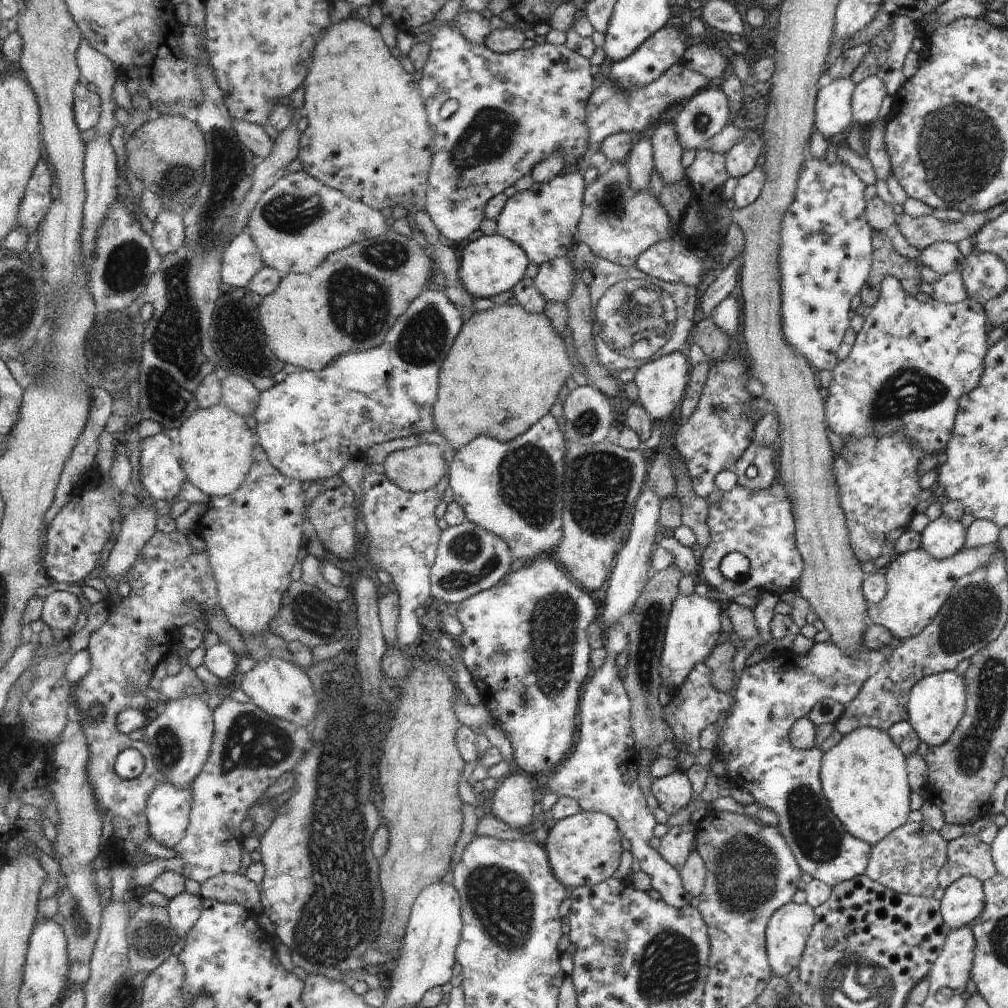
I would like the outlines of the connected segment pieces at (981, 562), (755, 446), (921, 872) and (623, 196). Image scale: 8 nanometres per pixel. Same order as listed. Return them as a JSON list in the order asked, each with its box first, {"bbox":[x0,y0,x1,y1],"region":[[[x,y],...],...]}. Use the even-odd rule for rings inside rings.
[{"bbox":[868,541,1003,642],"region":[[[997,541],[975,548],[963,547],[958,554],[944,560],[932,558],[922,547],[896,554],[883,570],[887,580],[886,596],[880,604],[869,605],[868,621],[883,626],[899,642],[916,636],[937,617],[956,582],[988,566],[996,552],[1003,552]]]},{"bbox":[735,440,776,490],"region":[[[755,440],[751,442],[750,448],[743,453],[740,460],[736,462],[735,473],[738,476],[737,485],[744,486],[746,490],[766,490],[776,479],[776,468],[774,467],[774,446],[762,446]],[[754,466],[756,476],[748,478],[746,468]]]},{"bbox":[865,821,947,897],"region":[[[908,821],[904,826],[897,828],[884,840],[880,840],[871,846],[870,858],[865,875],[879,882],[882,886],[892,889],[894,892],[914,897],[933,897],[939,887],[937,879],[938,871],[946,864],[947,840],[936,829],[929,829],[925,823],[913,823]]]},{"bbox":[579,161,674,267],"region":[[[628,161],[611,162],[608,168],[602,169],[598,179],[588,185],[586,214],[579,228],[579,240],[585,242],[596,255],[627,267],[637,266],[639,258],[647,250],[670,240],[674,234],[674,222],[652,189],[638,192],[632,188]]]}]

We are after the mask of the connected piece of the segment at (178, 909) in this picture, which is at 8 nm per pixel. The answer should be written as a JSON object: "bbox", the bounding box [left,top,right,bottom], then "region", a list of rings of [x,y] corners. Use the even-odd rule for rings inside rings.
{"bbox":[168,890,206,938],"region":[[[186,890],[180,893],[180,896],[171,899],[168,907],[178,938],[186,938],[194,930],[202,916],[204,902],[206,899],[201,894],[194,895]]]}

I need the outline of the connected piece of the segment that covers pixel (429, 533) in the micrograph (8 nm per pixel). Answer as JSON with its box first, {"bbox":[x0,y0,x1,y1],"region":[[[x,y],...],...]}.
{"bbox":[360,471,443,650],"region":[[[375,471],[364,478],[363,491],[365,496],[360,500],[360,512],[364,516],[369,530],[369,566],[373,572],[380,568],[388,572],[394,580],[401,597],[401,610],[398,632],[398,646],[406,650],[416,650],[424,637],[424,627],[421,617],[418,617],[418,608],[425,605],[434,605],[432,572],[435,568],[443,530],[438,524],[436,508],[442,502],[438,490],[433,488],[426,492],[413,493],[400,488],[386,473],[377,474]]]}

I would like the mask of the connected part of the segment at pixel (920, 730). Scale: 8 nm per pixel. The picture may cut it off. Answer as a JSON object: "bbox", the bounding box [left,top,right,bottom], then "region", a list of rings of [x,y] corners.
{"bbox":[907,670,966,747],"region":[[[956,670],[928,675],[910,689],[907,709],[908,722],[921,742],[929,747],[942,746],[952,736],[965,713],[966,690],[964,676]]]}

